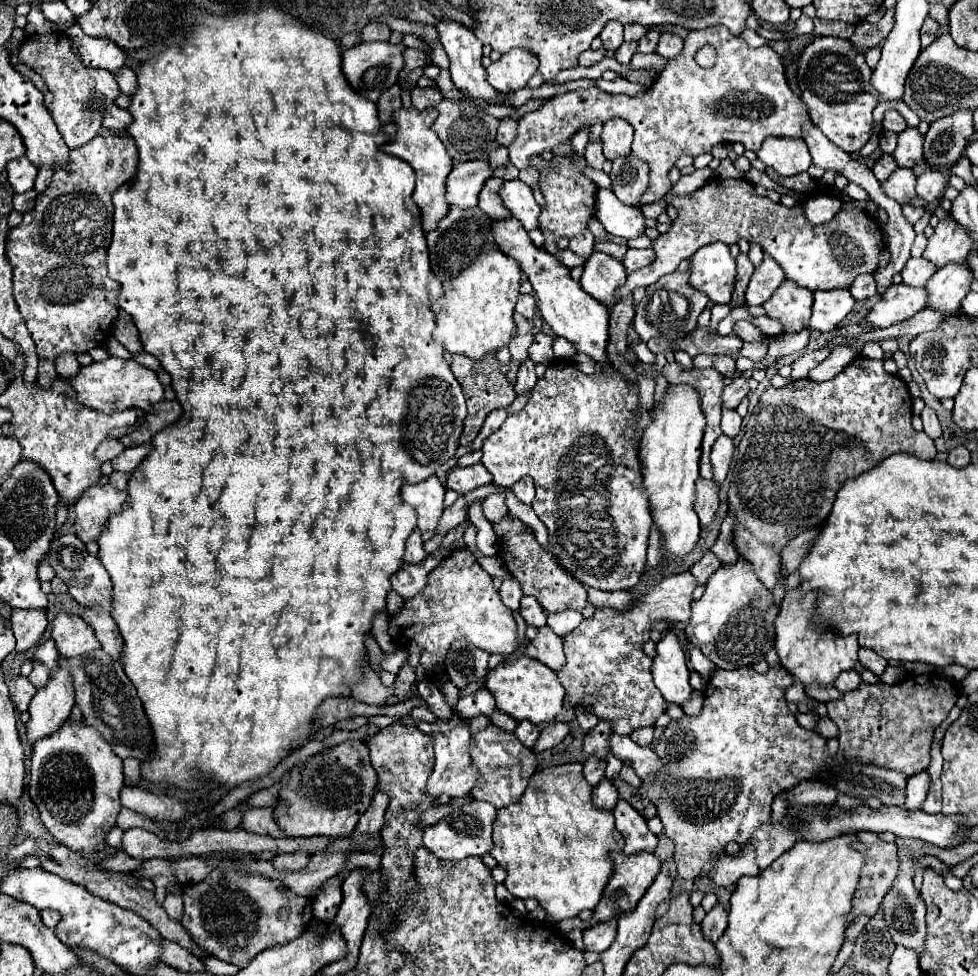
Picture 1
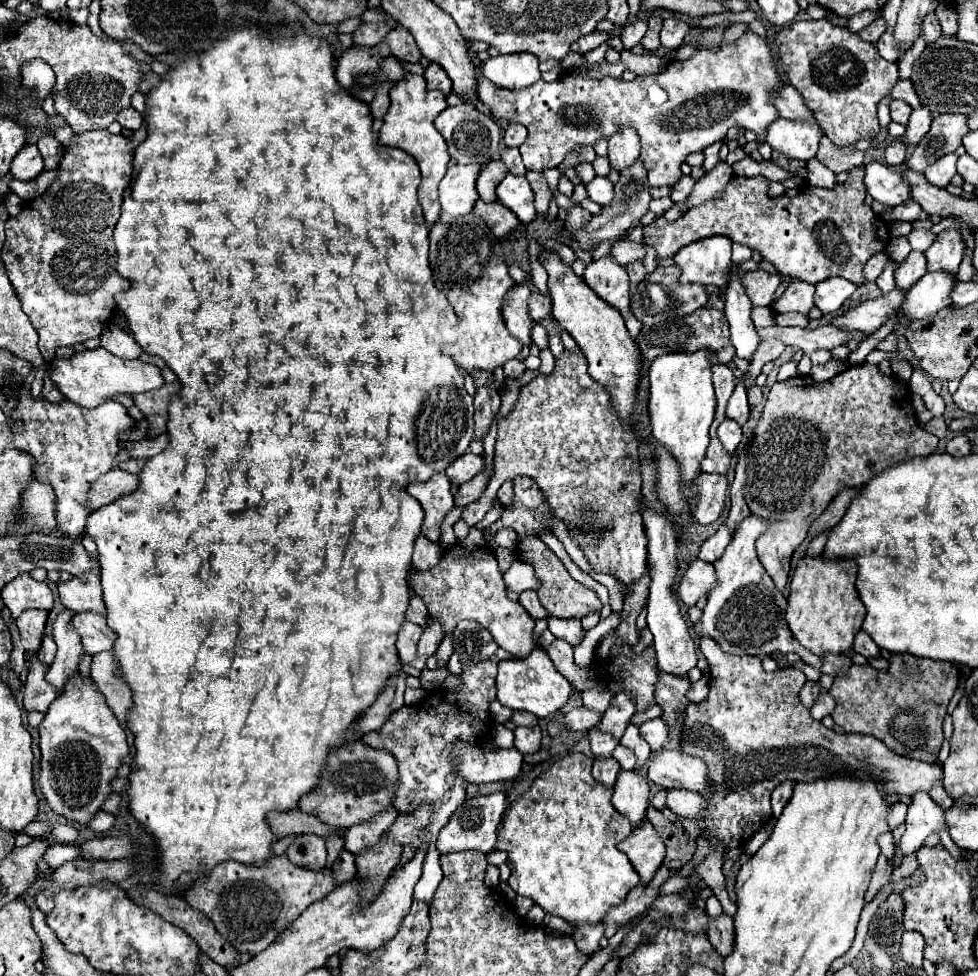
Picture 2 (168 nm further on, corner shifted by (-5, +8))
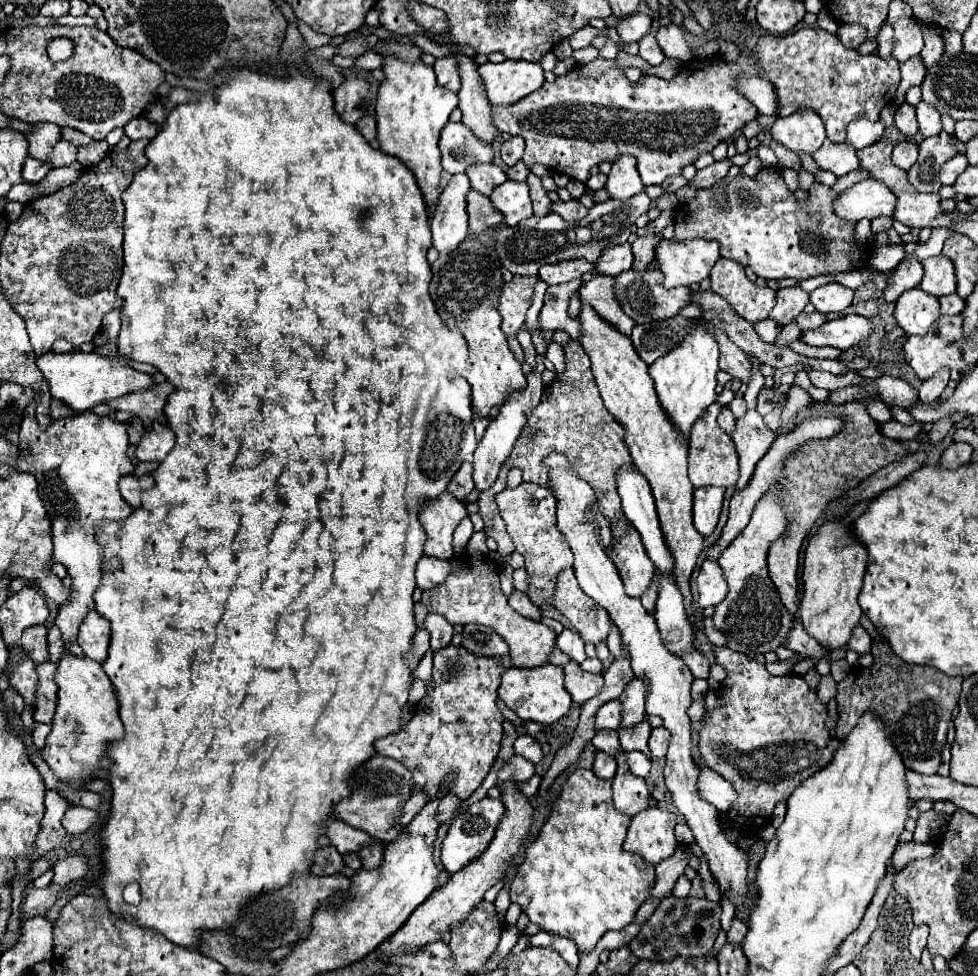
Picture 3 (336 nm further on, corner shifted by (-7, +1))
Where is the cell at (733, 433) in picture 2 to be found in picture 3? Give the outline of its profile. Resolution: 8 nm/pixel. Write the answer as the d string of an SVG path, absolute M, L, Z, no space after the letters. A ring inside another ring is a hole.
M722 407L720 415L718 415L718 425L720 425L726 433L732 433L732 429L734 429L734 425L736 425L736 419L734 419L734 415L728 411L728 407Z

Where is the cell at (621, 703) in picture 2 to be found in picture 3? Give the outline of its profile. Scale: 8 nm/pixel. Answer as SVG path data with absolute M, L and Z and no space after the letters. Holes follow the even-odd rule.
M634 677L624 693L620 695L622 703L622 727L632 727L644 719L644 703L646 703L646 683L642 679Z

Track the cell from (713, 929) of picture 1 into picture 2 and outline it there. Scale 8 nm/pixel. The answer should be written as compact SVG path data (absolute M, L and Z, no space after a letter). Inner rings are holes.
M722 914L720 918L710 918L708 924L708 940L720 952L720 956L726 956L732 952L734 942L734 920L728 914Z

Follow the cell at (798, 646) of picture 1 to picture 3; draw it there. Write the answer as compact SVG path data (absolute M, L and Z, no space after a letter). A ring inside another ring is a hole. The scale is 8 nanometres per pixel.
M840 519L826 521L820 525L818 533L808 541L804 557L804 595L798 609L798 619L806 633L814 637L820 645L830 645L830 649L844 647L852 635L852 629L862 617L858 605L858 593L862 589L862 577L868 565L866 547L854 537L850 525Z

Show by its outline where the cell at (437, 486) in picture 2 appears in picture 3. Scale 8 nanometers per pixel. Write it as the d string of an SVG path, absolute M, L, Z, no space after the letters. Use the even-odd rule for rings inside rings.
M444 491L436 501L426 503L420 513L422 529L428 535L424 555L436 559L450 559L454 555L452 533L464 517L468 517L466 505L448 491Z

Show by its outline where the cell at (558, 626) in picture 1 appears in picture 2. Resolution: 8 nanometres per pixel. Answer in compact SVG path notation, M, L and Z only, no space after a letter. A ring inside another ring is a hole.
M550 616L550 618L548 618L548 630L550 630L556 638L562 638L562 640L570 642L572 646L580 644L580 640L582 640L582 636L584 636L582 624L580 624L580 620L576 620L576 618L564 620L564 618L554 618L554 616Z

